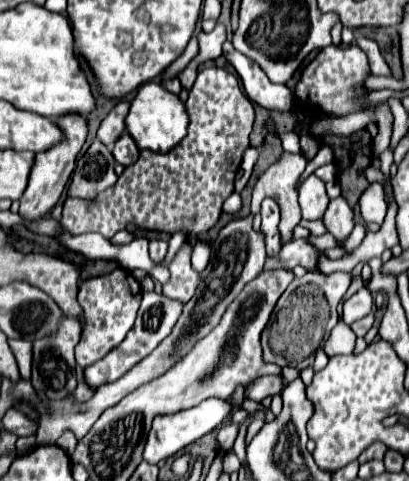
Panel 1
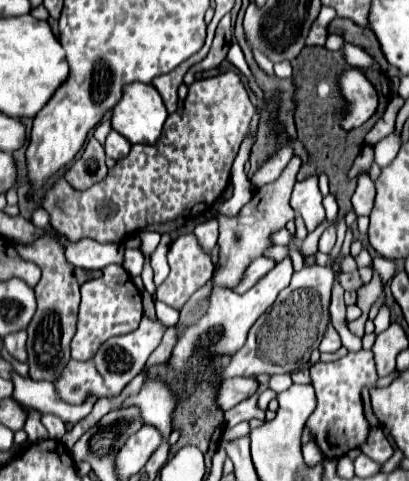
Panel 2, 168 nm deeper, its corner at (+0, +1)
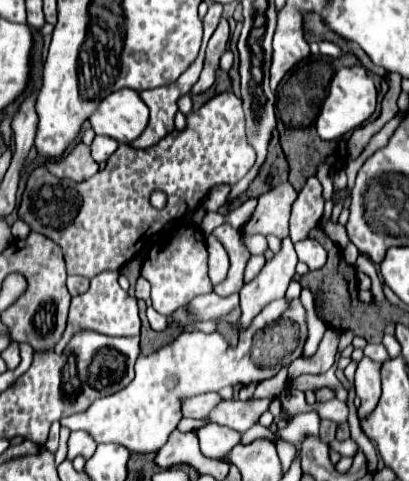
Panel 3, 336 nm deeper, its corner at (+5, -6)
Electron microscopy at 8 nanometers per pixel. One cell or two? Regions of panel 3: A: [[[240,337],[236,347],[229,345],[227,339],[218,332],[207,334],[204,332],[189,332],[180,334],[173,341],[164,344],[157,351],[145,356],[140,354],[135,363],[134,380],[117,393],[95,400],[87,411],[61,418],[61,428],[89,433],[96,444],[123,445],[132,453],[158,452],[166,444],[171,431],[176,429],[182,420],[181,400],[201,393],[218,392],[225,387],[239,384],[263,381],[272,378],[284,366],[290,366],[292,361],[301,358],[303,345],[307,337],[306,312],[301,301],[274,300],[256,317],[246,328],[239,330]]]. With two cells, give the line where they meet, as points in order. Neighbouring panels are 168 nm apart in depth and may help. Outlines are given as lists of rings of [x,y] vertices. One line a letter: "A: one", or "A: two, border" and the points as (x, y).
A: one

